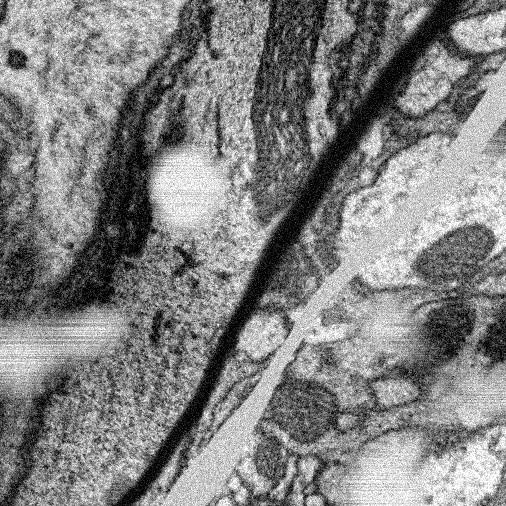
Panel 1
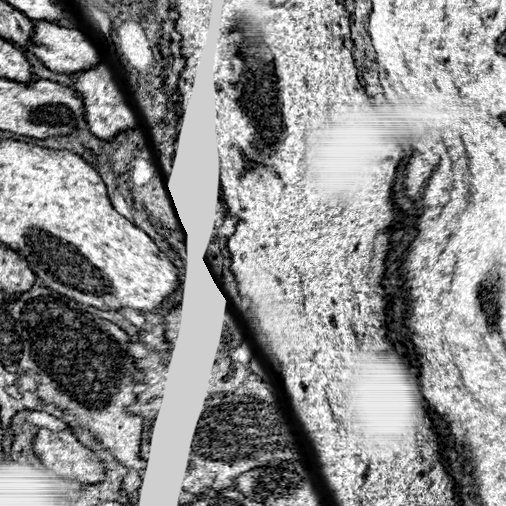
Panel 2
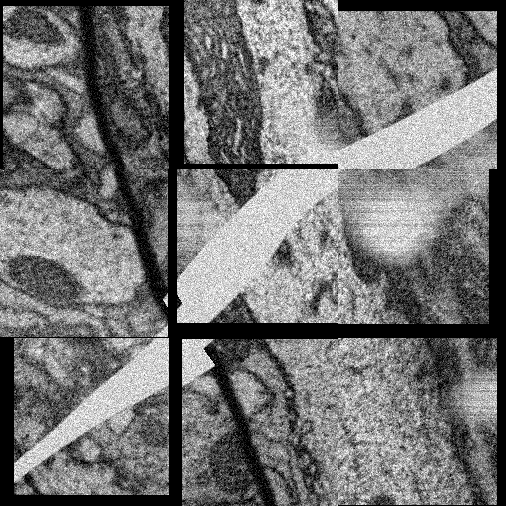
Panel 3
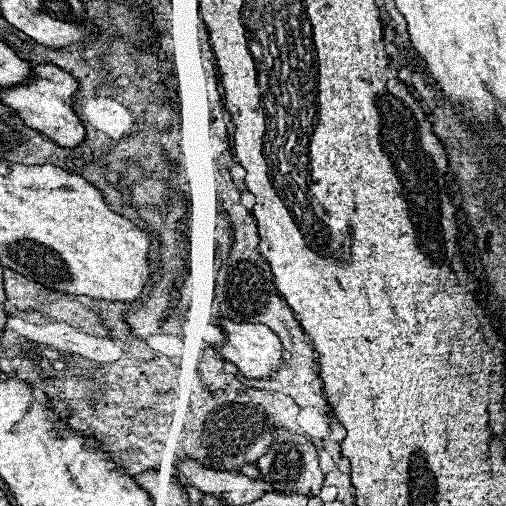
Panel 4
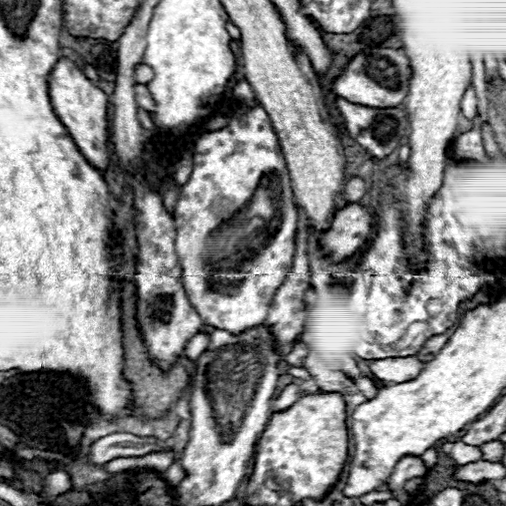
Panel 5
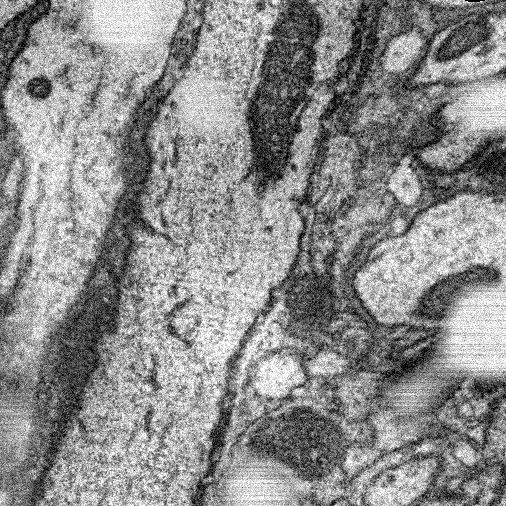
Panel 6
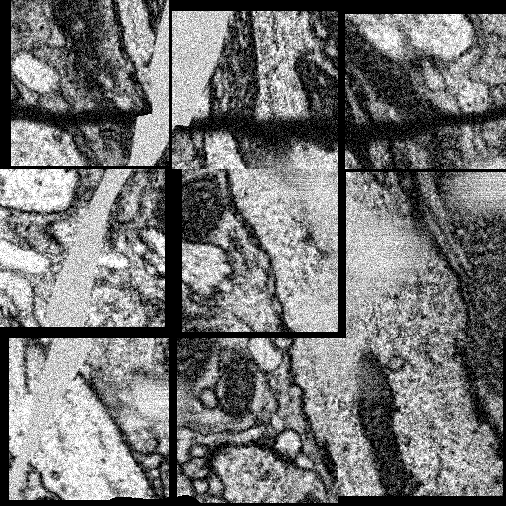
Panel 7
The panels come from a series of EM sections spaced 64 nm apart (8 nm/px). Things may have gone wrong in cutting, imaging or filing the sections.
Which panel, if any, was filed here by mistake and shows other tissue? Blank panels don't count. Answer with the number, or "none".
5

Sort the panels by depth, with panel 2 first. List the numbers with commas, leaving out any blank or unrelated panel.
2, 6, 1, 3, 4, 7

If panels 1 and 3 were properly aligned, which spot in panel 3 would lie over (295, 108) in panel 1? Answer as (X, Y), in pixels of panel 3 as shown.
(218, 110)

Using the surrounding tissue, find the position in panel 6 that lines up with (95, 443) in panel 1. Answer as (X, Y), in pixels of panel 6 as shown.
(96, 461)

